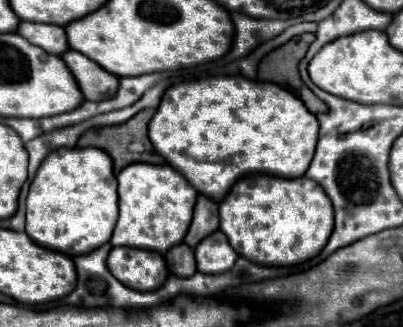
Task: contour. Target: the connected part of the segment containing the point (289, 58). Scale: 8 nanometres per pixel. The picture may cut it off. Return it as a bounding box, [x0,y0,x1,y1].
[258,34,328,114]

